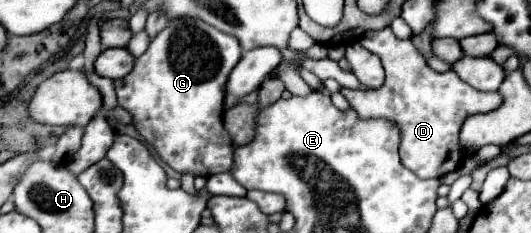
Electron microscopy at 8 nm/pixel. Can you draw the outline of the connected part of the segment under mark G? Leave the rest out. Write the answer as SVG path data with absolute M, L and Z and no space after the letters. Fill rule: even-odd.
M176 18L154 36L148 50L136 60L134 70L122 80L114 80L118 104L132 114L136 132L158 152L158 156L178 174L214 176L230 172L234 164L236 144L222 124L224 114L224 86L232 68L240 62L242 48L236 36L228 36L212 28L200 18Z

